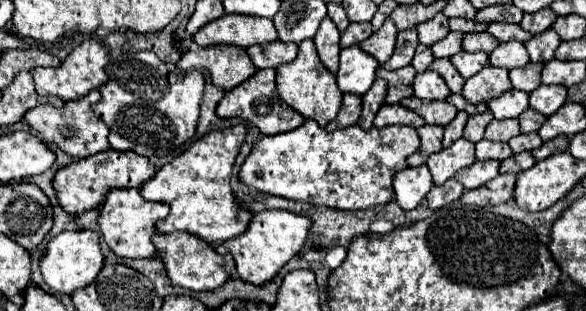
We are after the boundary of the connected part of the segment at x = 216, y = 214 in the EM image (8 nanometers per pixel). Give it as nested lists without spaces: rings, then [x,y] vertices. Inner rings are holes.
[[[244,125],[210,131],[194,141],[182,155],[158,169],[156,175],[140,187],[140,193],[146,201],[170,205],[168,217],[156,223],[158,233],[186,231],[190,235],[198,235],[198,239],[206,243],[216,245],[246,231],[252,215],[250,211],[238,209],[230,189],[230,171],[244,141],[244,135]]]

